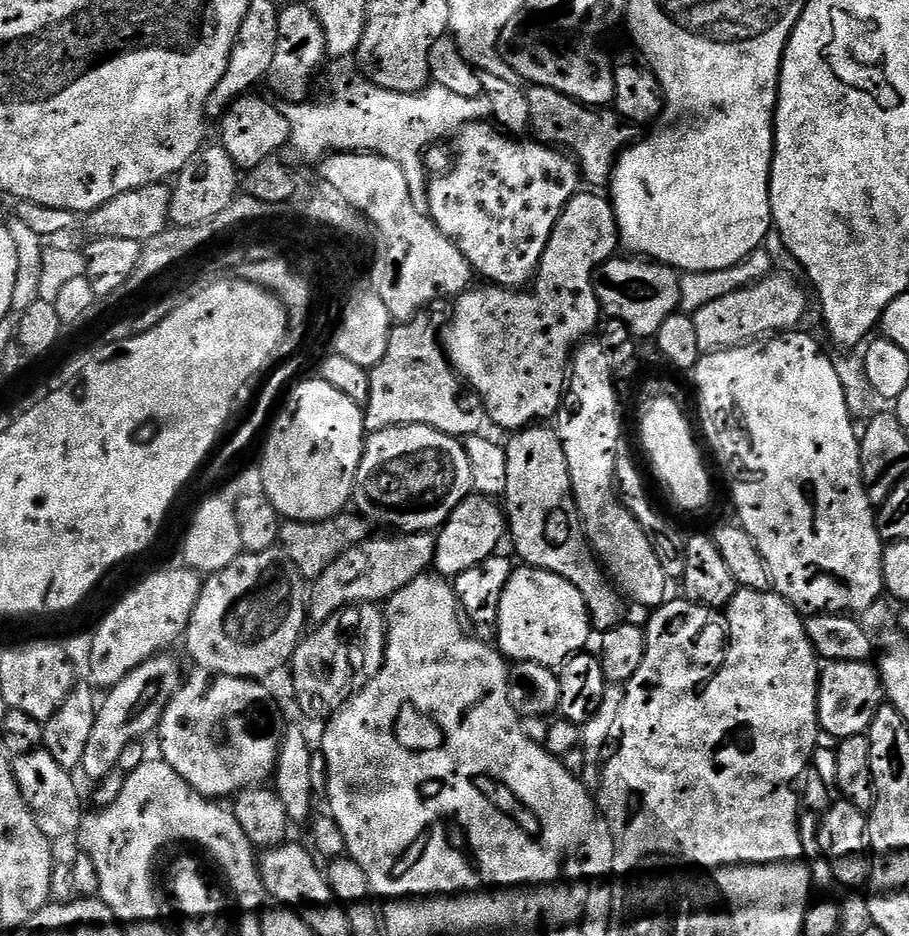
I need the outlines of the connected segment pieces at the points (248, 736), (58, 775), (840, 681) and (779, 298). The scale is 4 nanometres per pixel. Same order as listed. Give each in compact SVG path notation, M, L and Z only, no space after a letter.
M213 675L209 684L188 684L185 683L170 698L170 702L163 705L161 711L161 720L158 727L158 735L160 734L160 752L159 755L164 759L171 768L176 771L183 780L186 781L194 791L209 798L224 798L220 796L235 797L237 792L242 792L246 788L260 786L265 783L264 780L273 775L276 770L276 759L278 758L278 750L280 749L280 738L282 735L282 723L280 724L280 712L276 709L276 700L272 697L272 692L267 688L267 683L261 682L256 678L246 676L221 676Z
M37 750L22 754L12 760L12 773L20 787L22 798L37 820L38 829L53 842L59 842L63 836L79 833L82 811L80 812L80 792L72 781L73 773L58 766L50 753Z
M831 661L825 663L820 669L820 685L818 686L818 718L820 727L825 733L836 736L837 741L845 740L851 736L862 736L874 720L885 699L884 685L880 682L879 671L871 668L871 663L865 661Z
M776 275L764 276L754 284L748 284L744 288L726 294L724 298L714 298L714 302L706 302L702 310L691 313L701 353L711 354L727 350L733 346L756 342L761 338L801 327L800 319L808 312L805 285L803 283L800 285L795 275Z

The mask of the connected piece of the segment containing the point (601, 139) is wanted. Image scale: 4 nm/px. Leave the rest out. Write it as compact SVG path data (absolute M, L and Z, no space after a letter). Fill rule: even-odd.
M533 83L531 87L527 89L527 94L532 118L531 127L534 132L536 128L537 132L535 135L545 145L555 146L571 154L580 166L580 174L585 185L596 190L607 189L616 159L637 139L637 125L622 118L622 114L618 114L611 107L581 104L579 100L545 84Z

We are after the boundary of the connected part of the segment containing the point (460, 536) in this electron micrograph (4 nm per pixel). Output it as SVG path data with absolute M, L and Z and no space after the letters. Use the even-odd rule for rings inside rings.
M469 494L450 514L434 540L435 571L445 578L454 578L470 566L478 566L486 558L497 555L500 539L506 536L506 516L501 505L491 496Z

